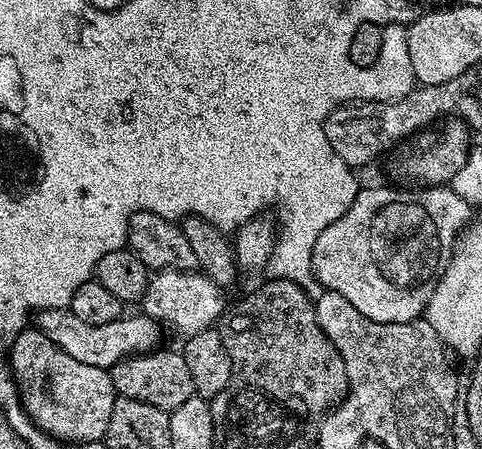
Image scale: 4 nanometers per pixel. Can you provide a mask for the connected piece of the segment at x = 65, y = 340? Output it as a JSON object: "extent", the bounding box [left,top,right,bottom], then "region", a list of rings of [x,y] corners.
{"extent":[34,308,161,370],"region":[[[71,308],[42,309],[35,314],[34,325],[46,335],[46,339],[50,339],[50,343],[62,347],[62,351],[66,351],[66,355],[73,359],[78,359],[78,363],[111,370],[123,357],[129,357],[131,353],[151,353],[161,344],[161,326],[154,318],[143,315],[128,316],[121,316],[120,320],[114,323],[91,325],[78,319],[78,315],[74,315]]]}

